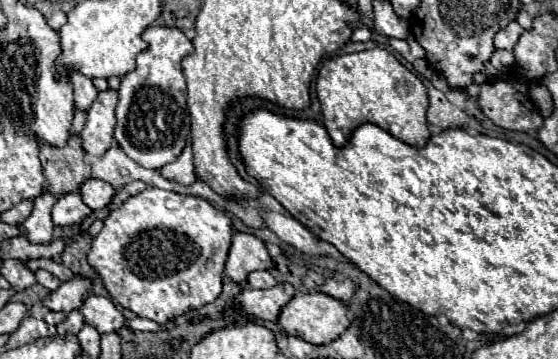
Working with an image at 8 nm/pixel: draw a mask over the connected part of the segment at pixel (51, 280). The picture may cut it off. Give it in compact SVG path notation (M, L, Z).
M37 270L37 272L35 272L35 278L37 278L37 282L39 282L41 286L45 286L45 288L51 290L51 292L57 290L57 286L61 284L59 278L55 278L55 276L53 276L51 272L47 272L47 270Z

